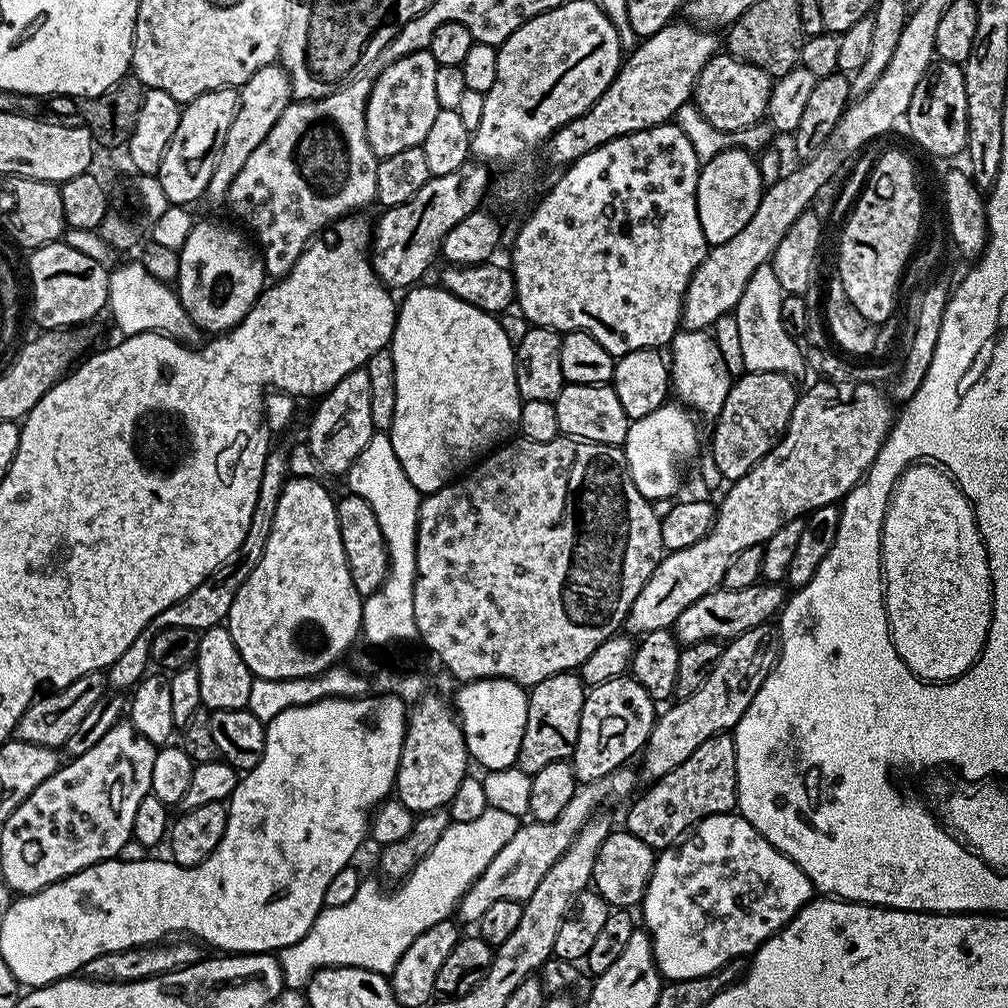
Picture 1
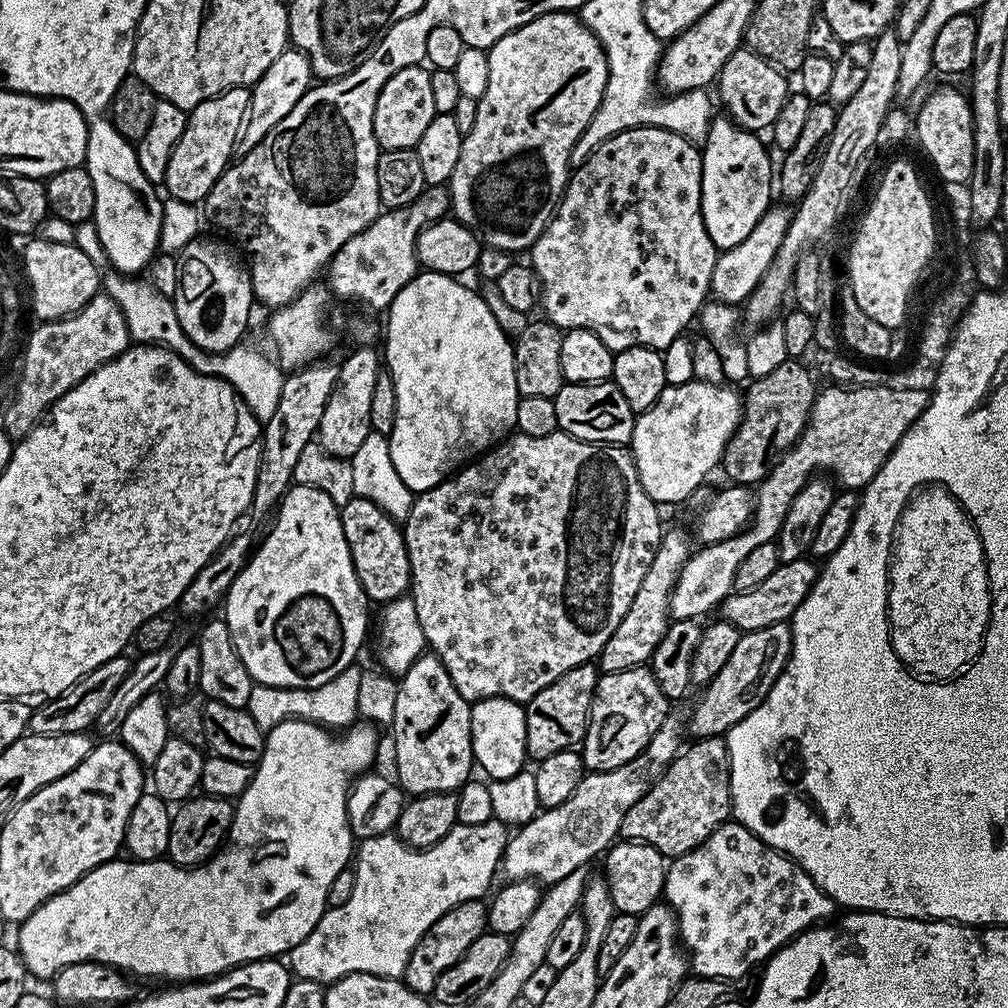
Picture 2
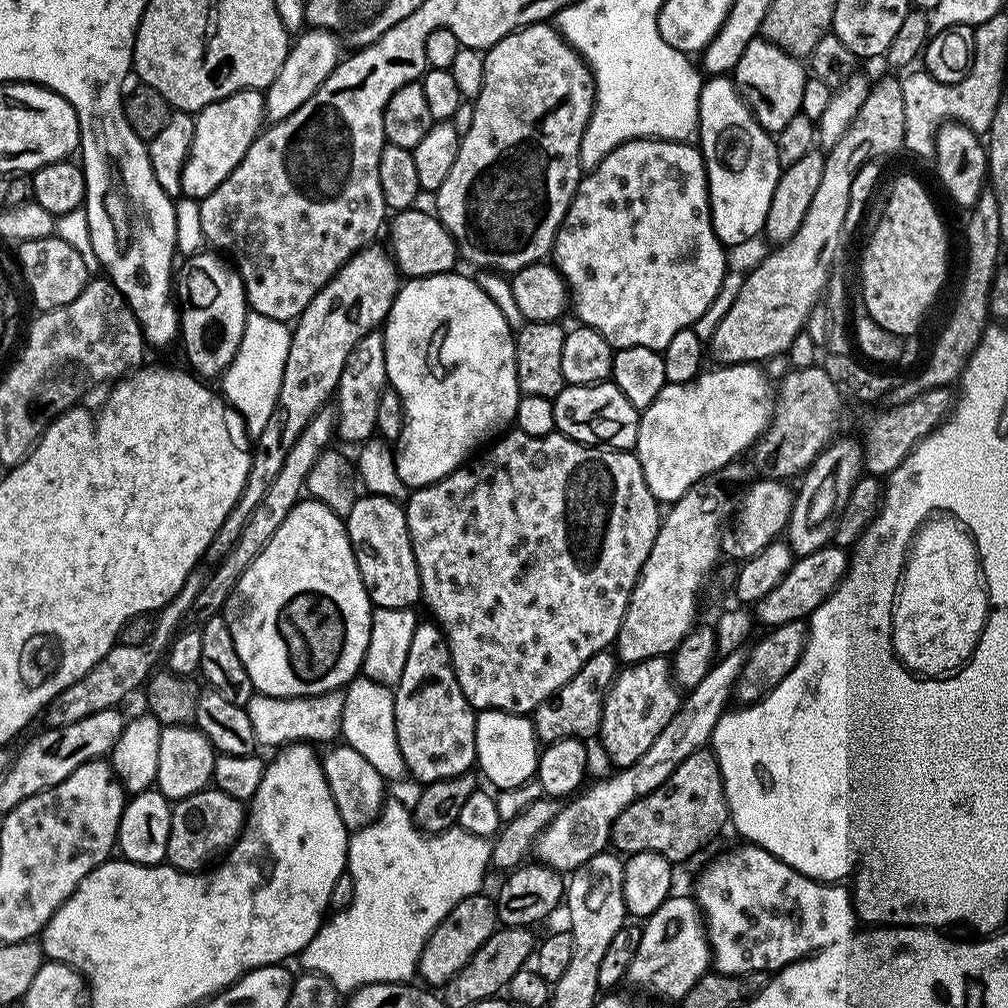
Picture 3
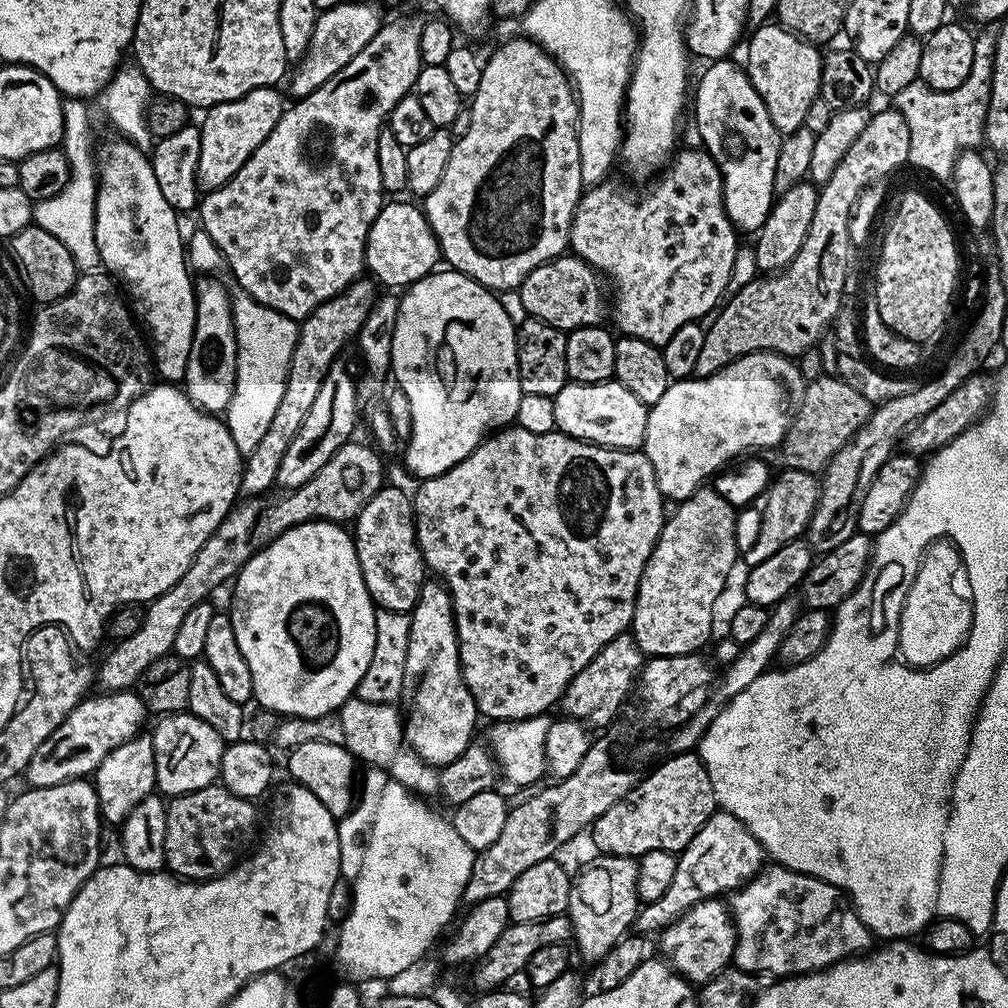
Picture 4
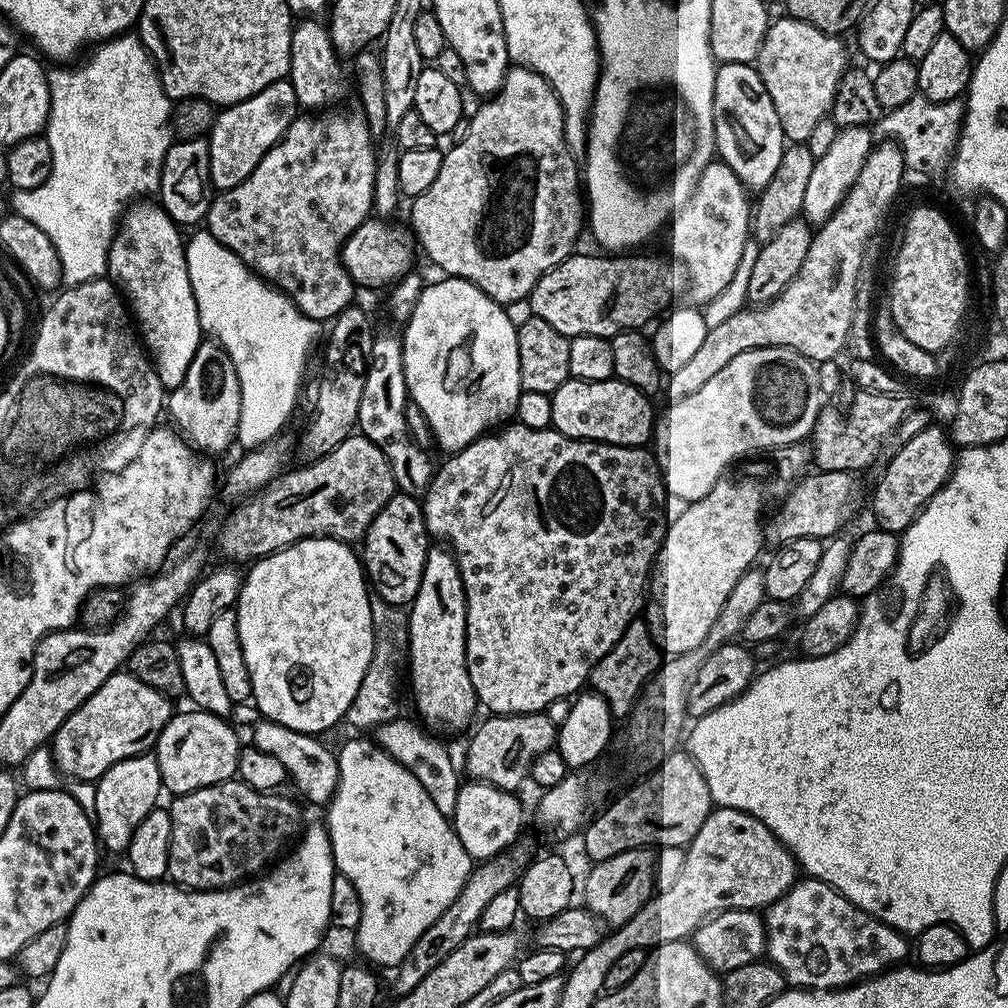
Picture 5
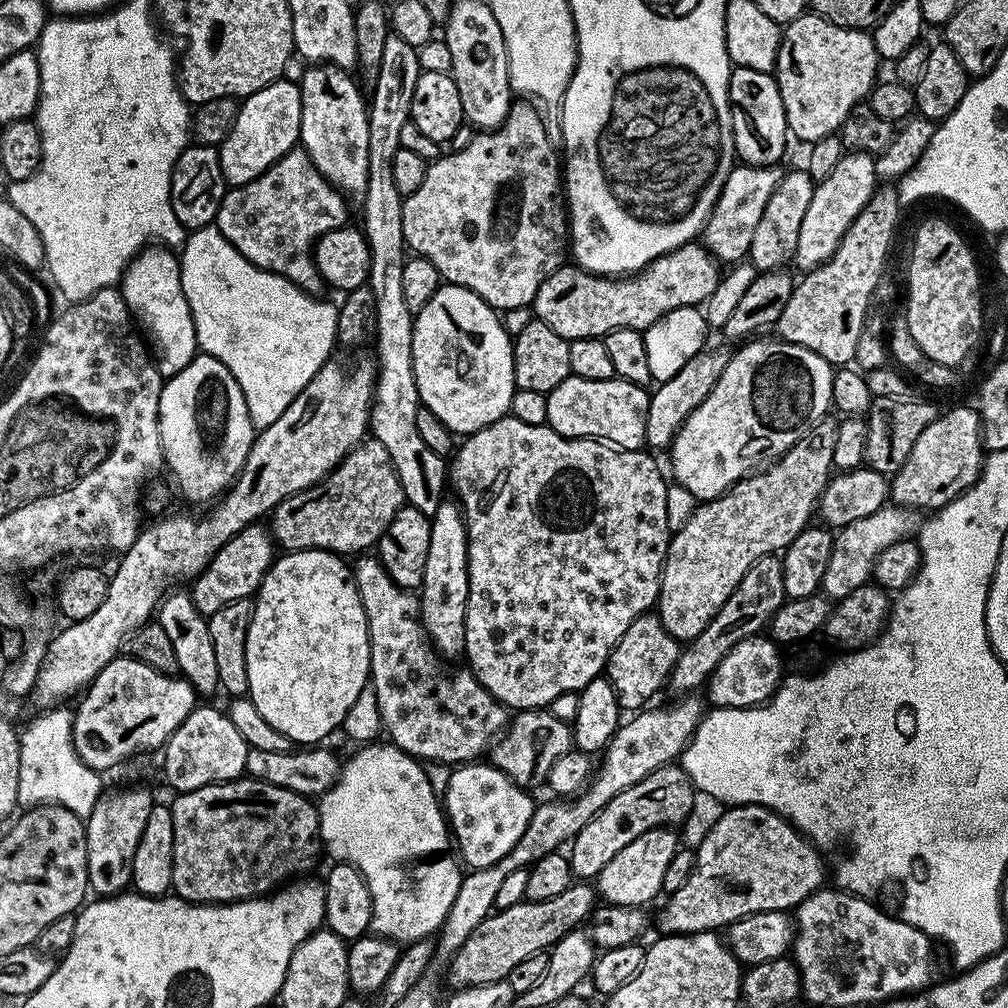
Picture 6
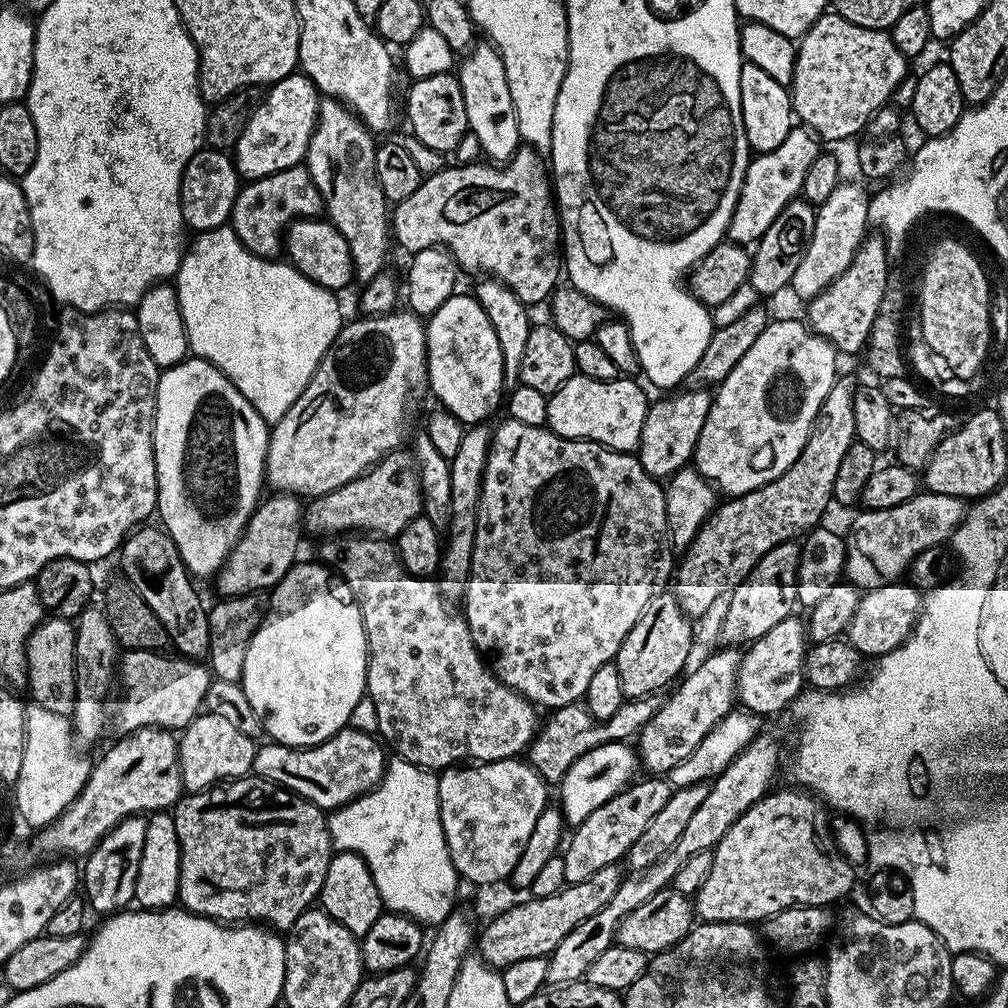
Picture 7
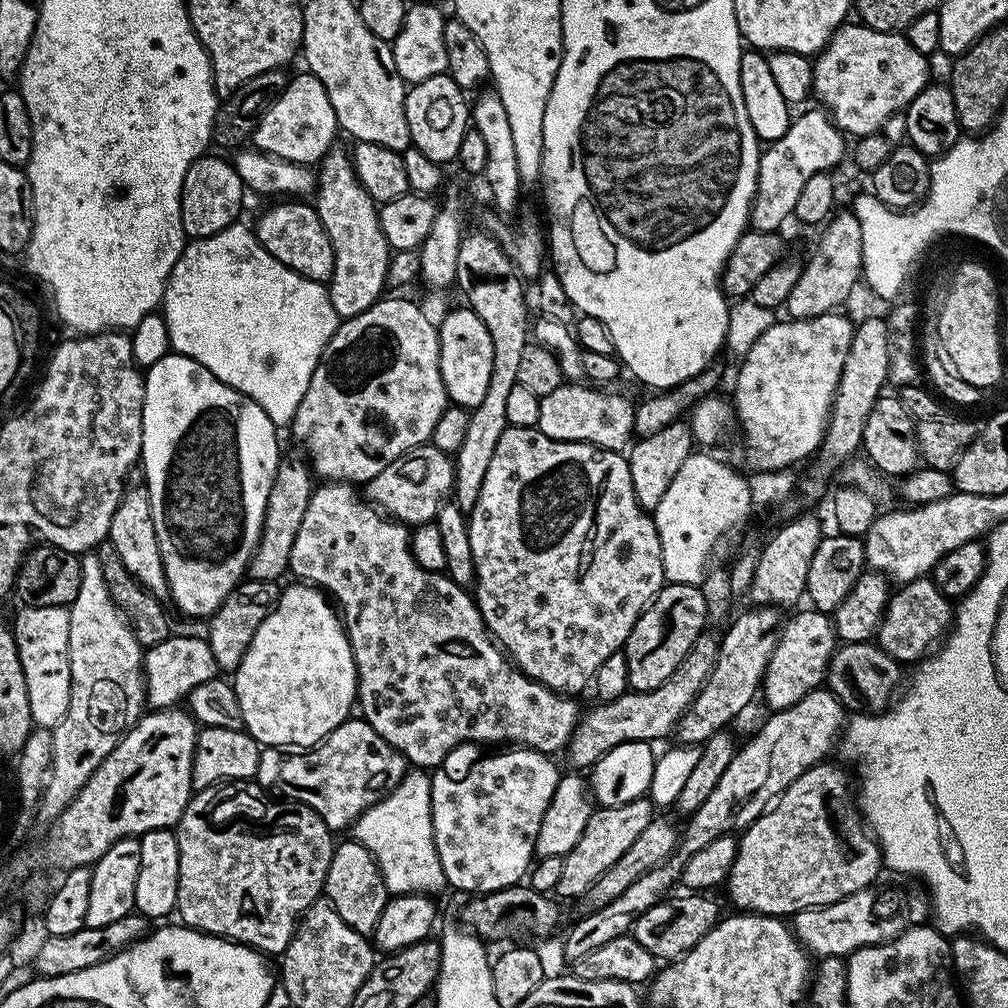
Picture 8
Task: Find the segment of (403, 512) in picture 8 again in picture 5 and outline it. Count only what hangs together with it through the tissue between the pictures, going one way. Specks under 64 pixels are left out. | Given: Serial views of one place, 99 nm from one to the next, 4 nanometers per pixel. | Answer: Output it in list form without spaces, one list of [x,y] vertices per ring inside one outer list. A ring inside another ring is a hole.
[[[359,434],[347,436],[338,446],[334,446],[334,450],[330,450],[330,454],[300,467],[304,468],[293,467],[285,471],[261,492],[254,492],[243,502],[237,503],[240,505],[229,514],[228,521],[220,528],[220,548],[228,552],[232,559],[229,561],[255,562],[261,556],[268,556],[311,536],[329,536],[345,542],[359,541],[367,532],[370,522],[374,522],[378,510],[382,510],[388,499],[398,492],[390,462],[386,462],[386,454],[382,454],[382,450],[378,450],[370,438]]]

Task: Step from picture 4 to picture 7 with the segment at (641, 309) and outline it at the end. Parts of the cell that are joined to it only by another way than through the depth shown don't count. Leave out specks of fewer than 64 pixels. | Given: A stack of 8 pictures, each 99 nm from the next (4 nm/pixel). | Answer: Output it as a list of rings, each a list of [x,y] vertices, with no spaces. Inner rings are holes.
[[[796,126],[784,139],[782,146],[753,155],[748,161],[742,188],[728,222],[727,239],[734,244],[755,245],[762,234],[770,230],[774,218],[778,218],[791,200],[800,196],[802,182],[806,182],[806,170],[810,170],[811,163],[820,156],[821,151],[817,137],[807,128]]]

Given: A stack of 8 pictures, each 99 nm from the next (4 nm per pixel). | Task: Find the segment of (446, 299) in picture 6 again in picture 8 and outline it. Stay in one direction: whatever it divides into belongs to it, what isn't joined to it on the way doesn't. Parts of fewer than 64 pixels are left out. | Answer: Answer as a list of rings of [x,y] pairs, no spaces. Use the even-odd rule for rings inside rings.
[[[467,306],[456,308],[444,316],[444,321],[439,321],[438,331],[440,334],[440,369],[442,370],[442,382],[448,392],[448,399],[453,405],[471,410],[482,402],[486,395],[486,386],[490,386],[490,370],[494,370],[494,346],[490,343],[490,333],[486,326],[482,326],[482,318],[474,314]]]

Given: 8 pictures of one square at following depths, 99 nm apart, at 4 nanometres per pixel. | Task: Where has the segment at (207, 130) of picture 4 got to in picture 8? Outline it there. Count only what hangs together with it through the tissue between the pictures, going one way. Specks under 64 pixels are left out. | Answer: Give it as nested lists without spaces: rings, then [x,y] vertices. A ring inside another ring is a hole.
[[[307,70],[301,72],[301,76],[293,75],[289,79],[283,94],[274,102],[274,106],[270,106],[270,110],[266,110],[262,122],[258,122],[254,130],[251,143],[259,152],[295,164],[316,166],[337,143],[336,111],[334,106],[330,106],[330,98],[322,82],[318,82],[318,78]]]

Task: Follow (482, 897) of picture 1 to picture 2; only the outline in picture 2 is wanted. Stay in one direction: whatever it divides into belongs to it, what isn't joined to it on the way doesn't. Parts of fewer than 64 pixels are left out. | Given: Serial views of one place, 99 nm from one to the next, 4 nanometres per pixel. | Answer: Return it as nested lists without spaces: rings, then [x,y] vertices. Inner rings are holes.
[[[669,711],[660,729],[634,759],[614,770],[588,772],[566,802],[545,808],[529,824],[519,825],[511,833],[504,851],[503,875],[505,872],[508,880],[534,880],[544,886],[557,884],[566,874],[574,874],[574,870],[588,866],[596,855],[607,853],[620,836],[626,810],[660,781],[662,773],[681,751],[683,736],[686,736],[685,713]]]

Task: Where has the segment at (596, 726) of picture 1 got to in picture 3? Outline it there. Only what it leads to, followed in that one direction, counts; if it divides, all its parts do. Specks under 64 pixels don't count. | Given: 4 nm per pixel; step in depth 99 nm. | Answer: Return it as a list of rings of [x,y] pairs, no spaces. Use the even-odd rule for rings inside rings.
[[[665,657],[646,658],[617,671],[616,680],[604,700],[598,733],[598,741],[617,769],[629,768],[646,754],[646,750],[650,750],[654,738],[658,738],[670,718],[674,718],[681,699],[681,689],[672,679],[672,666]]]

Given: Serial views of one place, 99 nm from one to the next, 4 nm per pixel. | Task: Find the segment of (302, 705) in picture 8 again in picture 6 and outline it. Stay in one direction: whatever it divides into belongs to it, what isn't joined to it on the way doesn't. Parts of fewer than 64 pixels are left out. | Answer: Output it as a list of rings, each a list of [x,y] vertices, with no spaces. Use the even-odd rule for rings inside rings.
[[[307,548],[297,552],[285,551],[273,559],[272,567],[265,574],[263,582],[254,597],[252,605],[252,617],[250,618],[250,630],[246,634],[246,674],[248,675],[247,699],[254,702],[258,714],[274,726],[286,738],[290,738],[296,746],[316,746],[324,740],[332,731],[343,725],[347,711],[354,706],[359,692],[369,683],[372,667],[370,666],[370,646],[368,645],[368,623],[364,607],[360,601],[360,595],[356,589],[355,579],[350,575],[350,568],[343,564],[341,557],[334,552],[327,552],[321,548]]]

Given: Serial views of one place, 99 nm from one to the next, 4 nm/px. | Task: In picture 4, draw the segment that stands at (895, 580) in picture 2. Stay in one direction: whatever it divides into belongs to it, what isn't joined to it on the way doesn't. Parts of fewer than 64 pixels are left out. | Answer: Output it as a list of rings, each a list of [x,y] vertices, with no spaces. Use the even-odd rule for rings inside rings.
[[[941,538],[935,544],[928,545],[920,561],[918,574],[906,594],[898,630],[899,659],[909,666],[916,666],[921,663],[920,656],[954,656],[957,648],[961,648],[967,640],[971,625],[972,591],[964,560],[951,540]],[[935,612],[936,620],[923,620],[920,617],[932,616]]]

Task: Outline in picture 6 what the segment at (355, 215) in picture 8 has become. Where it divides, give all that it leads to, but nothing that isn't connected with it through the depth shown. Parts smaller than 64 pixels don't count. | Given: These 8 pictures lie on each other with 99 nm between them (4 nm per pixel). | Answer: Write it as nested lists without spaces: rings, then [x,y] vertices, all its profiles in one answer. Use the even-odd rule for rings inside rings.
[[[312,64],[298,80],[302,98],[299,147],[317,170],[345,194],[363,194],[370,170],[370,126],[366,96],[345,69]]]

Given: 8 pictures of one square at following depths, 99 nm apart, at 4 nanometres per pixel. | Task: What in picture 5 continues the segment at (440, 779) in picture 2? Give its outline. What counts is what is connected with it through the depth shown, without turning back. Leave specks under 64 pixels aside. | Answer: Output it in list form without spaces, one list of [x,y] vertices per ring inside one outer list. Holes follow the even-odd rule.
[[[429,547],[418,594],[406,612],[408,676],[412,679],[412,696],[416,699],[416,708],[420,711],[421,718],[440,732],[452,732],[455,728],[467,726],[478,709],[478,701],[466,662],[466,594],[462,586],[462,574],[451,551],[447,547],[439,547]]]

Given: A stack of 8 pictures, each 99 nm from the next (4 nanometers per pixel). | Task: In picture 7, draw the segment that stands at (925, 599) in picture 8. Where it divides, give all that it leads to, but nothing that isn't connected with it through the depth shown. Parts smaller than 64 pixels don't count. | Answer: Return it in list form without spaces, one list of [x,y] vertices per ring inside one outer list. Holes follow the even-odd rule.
[[[895,582],[865,591],[858,602],[858,610],[854,610],[854,618],[850,618],[846,639],[859,650],[861,657],[879,658],[890,654],[890,650],[902,646],[912,633],[921,607],[922,593],[911,582]]]

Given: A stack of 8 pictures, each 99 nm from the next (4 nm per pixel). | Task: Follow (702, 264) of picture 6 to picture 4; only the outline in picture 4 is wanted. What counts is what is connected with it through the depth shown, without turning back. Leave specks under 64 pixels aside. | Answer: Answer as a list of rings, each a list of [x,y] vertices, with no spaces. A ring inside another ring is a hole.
[[[565,254],[548,260],[542,266],[534,266],[534,270],[530,270],[530,274],[526,274],[526,278],[520,283],[518,291],[522,306],[526,306],[531,319],[546,322],[567,334],[575,328],[605,323],[606,304],[604,308],[604,288],[600,283],[602,277],[595,268],[574,255]]]

